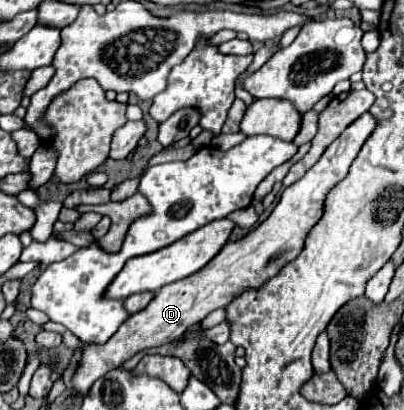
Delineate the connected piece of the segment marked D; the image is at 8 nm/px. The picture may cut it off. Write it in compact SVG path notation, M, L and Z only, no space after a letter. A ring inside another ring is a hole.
M365 112L361 118L357 118L357 122L345 128L345 132L323 152L319 162L311 170L307 170L301 180L283 190L279 204L273 208L271 216L265 222L253 228L247 236L235 242L227 242L221 254L217 254L217 258L213 258L209 266L205 266L205 270L199 270L197 274L191 274L191 278L183 278L181 282L171 282L169 286L161 288L153 302L141 312L133 314L125 324L121 324L107 344L89 344L83 350L81 366L73 378L75 392L87 394L97 378L107 374L109 370L119 368L137 352L181 338L209 312L225 308L225 304L231 304L247 290L261 288L267 280L279 274L281 266L293 262L301 254L309 230L321 220L327 194L349 174L349 166L365 144L365 138L373 132L373 126L373 116Z

